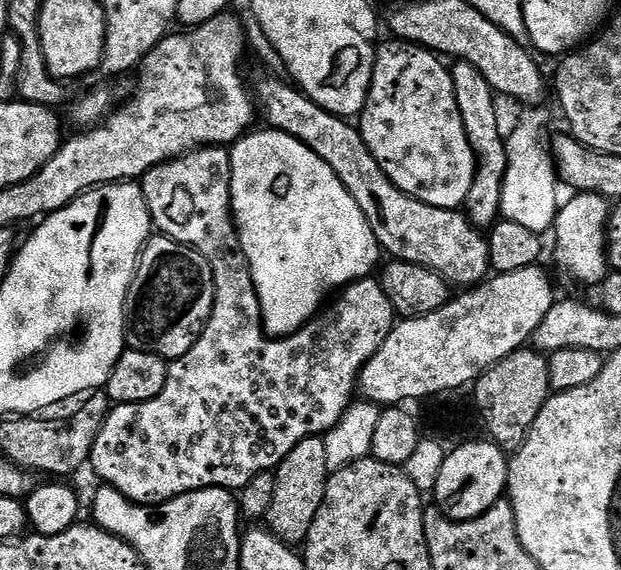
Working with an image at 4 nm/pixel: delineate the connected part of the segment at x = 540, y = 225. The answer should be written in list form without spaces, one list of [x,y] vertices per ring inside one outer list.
[[[527,113],[515,125],[515,130],[506,134],[507,170],[501,191],[502,220],[521,223],[521,227],[529,227],[529,231],[540,235],[546,234],[555,224],[555,215],[561,204],[555,198],[557,186],[557,170],[554,160],[546,148],[542,137],[547,121],[539,113]]]

